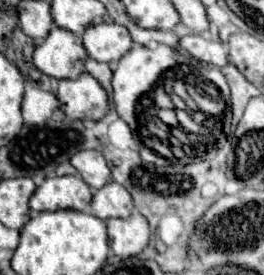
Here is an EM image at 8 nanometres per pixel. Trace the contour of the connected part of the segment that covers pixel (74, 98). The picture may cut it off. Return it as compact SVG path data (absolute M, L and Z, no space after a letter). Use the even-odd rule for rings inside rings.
M81 74L77 80L61 80L57 98L61 102L61 110L73 120L101 120L107 114L107 92L91 74Z

